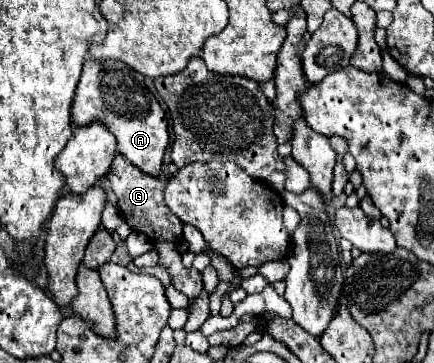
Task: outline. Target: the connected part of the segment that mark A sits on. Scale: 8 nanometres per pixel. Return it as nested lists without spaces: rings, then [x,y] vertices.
[[[85,60],[83,74],[71,108],[73,124],[85,126],[99,118],[117,138],[117,152],[151,176],[161,176],[163,156],[169,146],[169,126],[157,98],[147,90],[143,76],[123,62]]]

